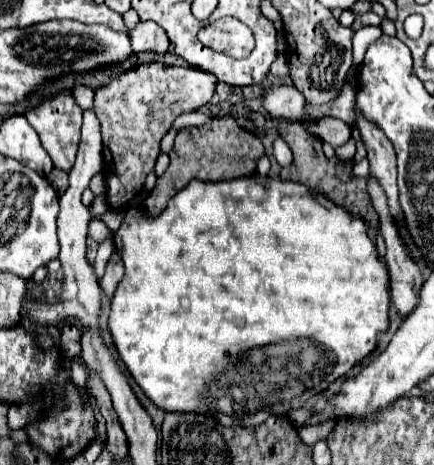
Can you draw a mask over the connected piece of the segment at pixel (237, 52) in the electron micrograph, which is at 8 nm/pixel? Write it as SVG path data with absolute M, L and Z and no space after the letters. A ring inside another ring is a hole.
M222 17L198 33L200 43L214 51L222 51L230 57L242 59L254 49L254 35L252 31L234 17Z

